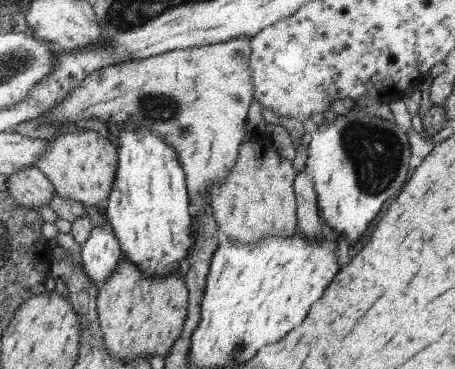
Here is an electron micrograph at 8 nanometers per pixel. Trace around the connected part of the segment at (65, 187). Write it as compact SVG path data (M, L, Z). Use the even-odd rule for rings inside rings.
M89 129L86 132L61 134L47 141L47 150L37 160L37 168L51 180L59 196L85 206L103 208L112 194L119 170L118 148L108 137Z

